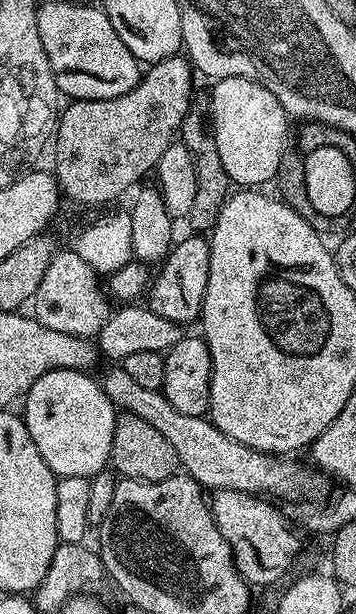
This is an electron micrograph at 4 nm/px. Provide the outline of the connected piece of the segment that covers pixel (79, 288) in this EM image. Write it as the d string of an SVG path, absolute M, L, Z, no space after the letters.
M73 249L57 250L32 298L32 316L42 327L77 337L95 338L112 312L109 296L95 270Z

